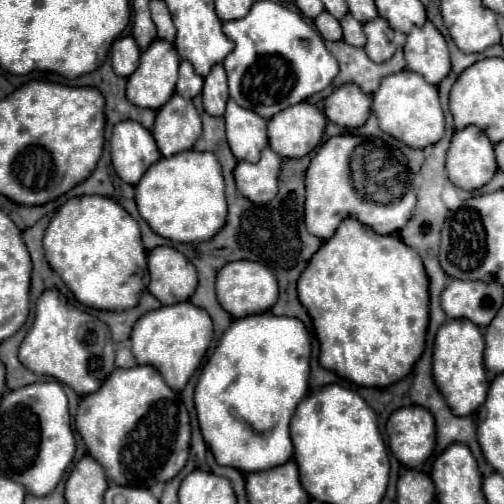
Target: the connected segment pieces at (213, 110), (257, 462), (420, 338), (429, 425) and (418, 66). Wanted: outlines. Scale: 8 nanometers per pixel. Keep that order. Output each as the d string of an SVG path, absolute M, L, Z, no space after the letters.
M216 64L212 72L204 78L202 100L204 100L204 110L210 116L224 116L226 100L228 100L228 84L222 64Z
M270 312L264 314L254 314L254 316L246 316L246 318L238 318L232 322L232 326L224 332L220 344L216 346L214 354L210 356L210 360L206 362L206 366L202 368L200 380L196 384L196 392L194 392L194 402L196 402L196 414L198 414L198 422L200 422L200 430L204 436L204 442L208 444L208 448L212 450L214 458L218 464L222 466L232 466L236 470L242 472L262 472L266 468L274 468L274 464L284 464L286 460L292 458L294 454L294 446L290 440L290 420L294 416L294 410L298 406L298 402L308 394L308 376L310 376L310 336L306 326L298 320L298 318L290 318L290 316L274 316Z
M354 218L342 220L336 234L322 244L322 248L312 256L310 264L306 266L306 270L298 278L298 298L304 304L304 308L308 310L308 314L312 316L314 330L316 330L316 336L318 336L318 342L320 342L320 364L326 370L332 370L340 378L350 380L358 386L384 388L384 386L390 386L390 384L402 380L414 368L414 362L420 358L420 354L424 350L424 340L426 340L426 330L428 330L428 276L424 272L424 266L422 266L418 252L412 250L410 246L406 246L398 236L376 234L372 228L366 228L366 224L362 224Z
M426 408L396 410L386 422L386 432L392 454L408 468L420 468L434 452L434 416Z
M426 22L422 28L414 28L408 34L404 56L406 68L418 72L434 86L450 72L450 52L446 40L432 22Z

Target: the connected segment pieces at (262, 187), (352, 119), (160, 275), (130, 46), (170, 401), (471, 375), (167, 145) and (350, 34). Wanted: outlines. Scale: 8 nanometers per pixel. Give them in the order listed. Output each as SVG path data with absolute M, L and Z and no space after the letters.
M264 148L260 162L238 162L234 176L238 190L252 202L262 204L276 196L278 192L278 172L280 172L282 158L272 152L270 148Z
M344 84L326 98L324 114L338 126L360 128L370 116L370 106L370 94L364 94L356 84Z
M158 246L148 252L148 270L148 292L162 304L178 304L182 300L190 300L194 288L198 286L194 264L190 264L184 254L170 246Z
M132 36L118 38L112 44L112 68L118 76L128 78L134 68L138 68L138 58L140 58L140 48L134 44Z
M134 366L130 370L116 368L98 392L80 400L76 430L88 454L102 464L106 476L118 486L152 488L154 484L166 484L188 460L188 410L154 366Z
M448 320L436 334L432 360L434 382L456 416L474 414L486 400L488 378L482 364L482 352L484 352L484 336L476 324L470 324L470 320Z
M174 94L158 110L152 134L162 156L166 158L190 150L198 140L198 136L202 134L202 122L194 104Z
M346 14L340 24L342 24L342 30L344 30L344 42L348 42L352 46L364 46L366 44L362 24L358 20L354 20L354 16Z

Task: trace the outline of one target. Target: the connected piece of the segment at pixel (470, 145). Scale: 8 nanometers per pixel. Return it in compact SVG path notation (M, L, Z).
M468 126L454 132L446 154L446 172L452 184L462 190L478 190L492 180L496 170L494 144L480 128Z

